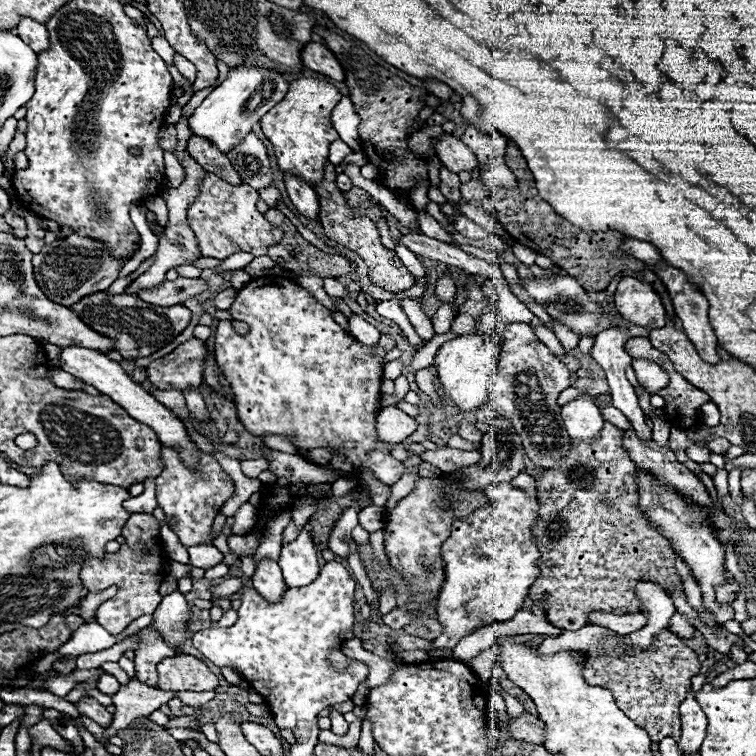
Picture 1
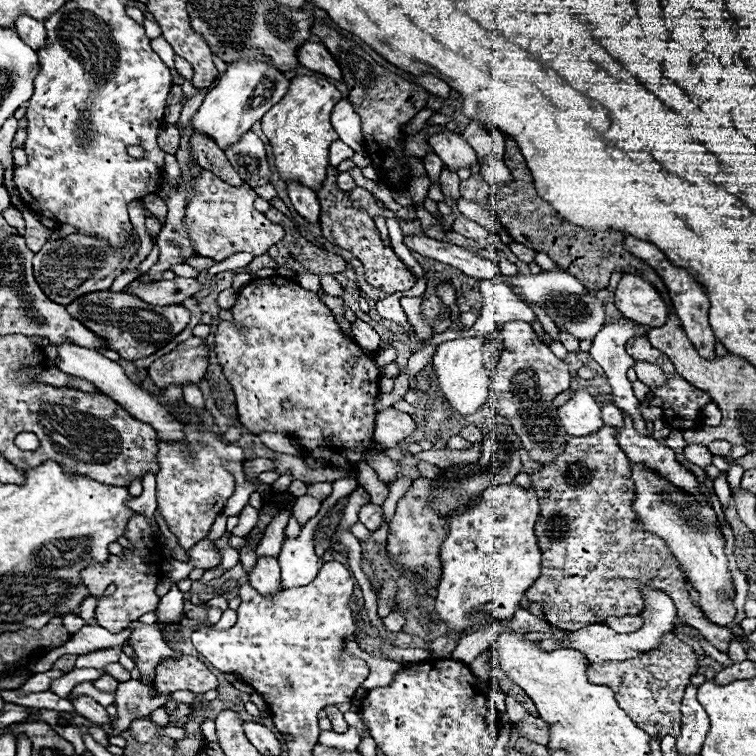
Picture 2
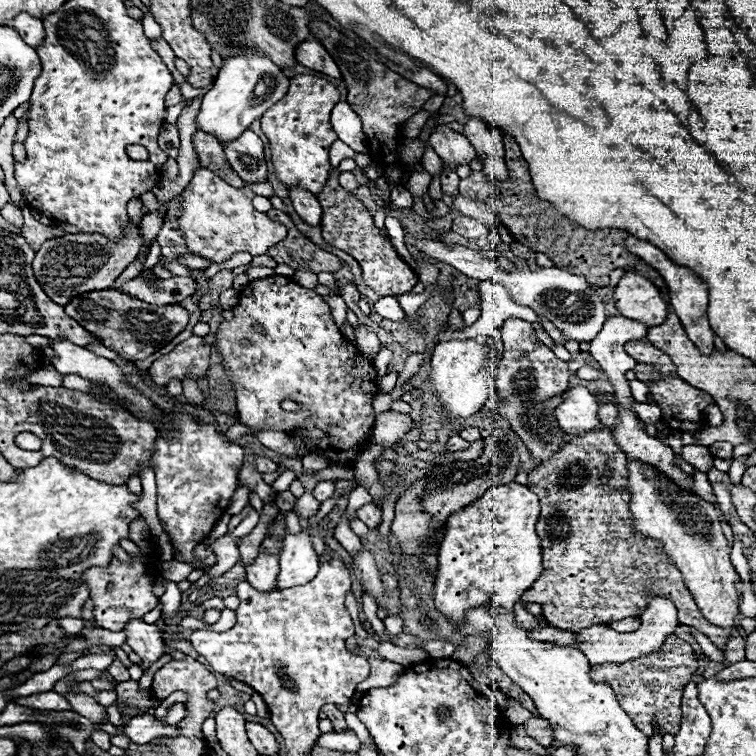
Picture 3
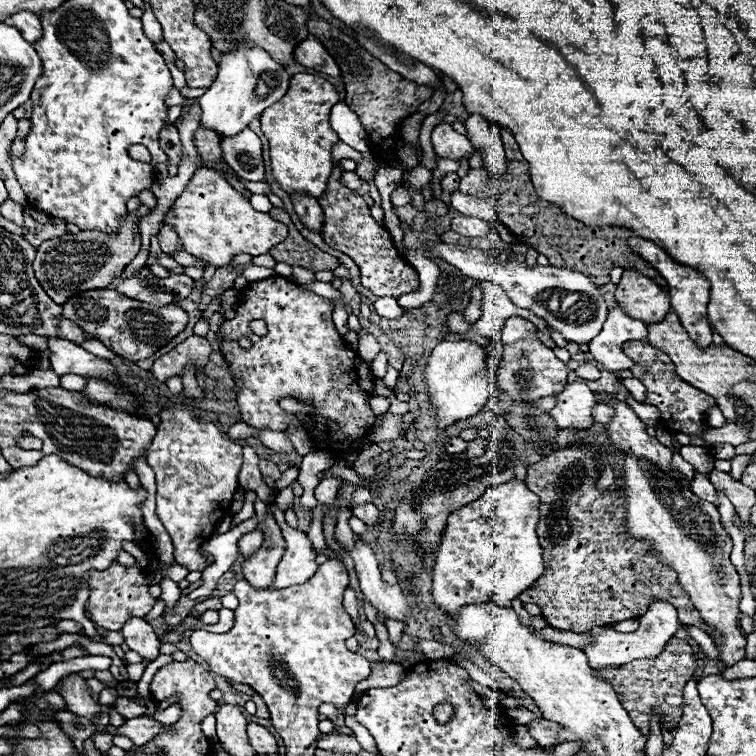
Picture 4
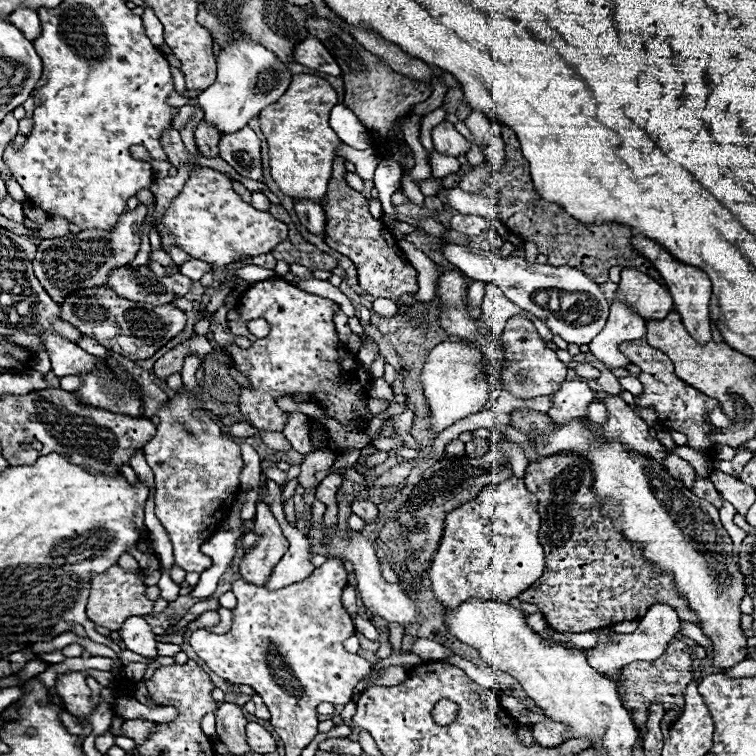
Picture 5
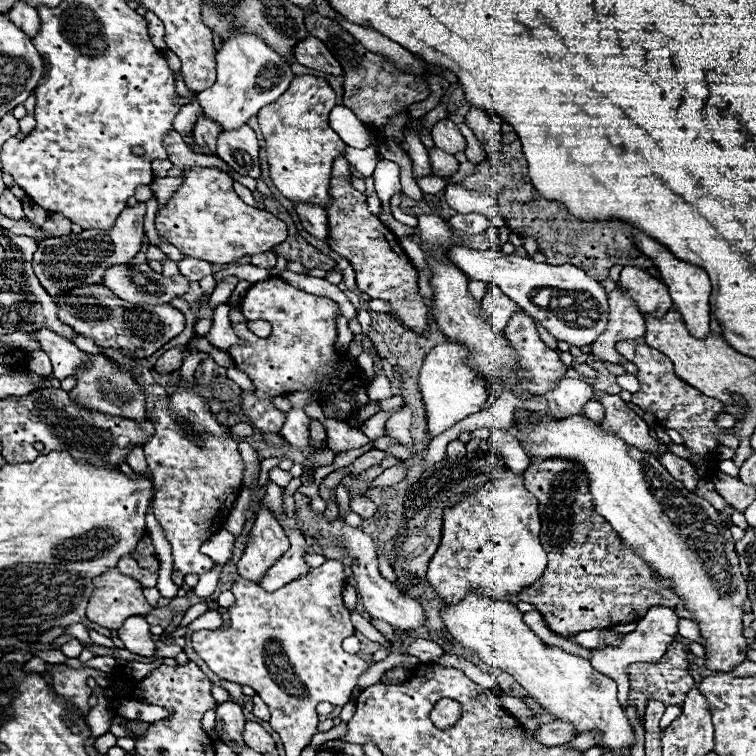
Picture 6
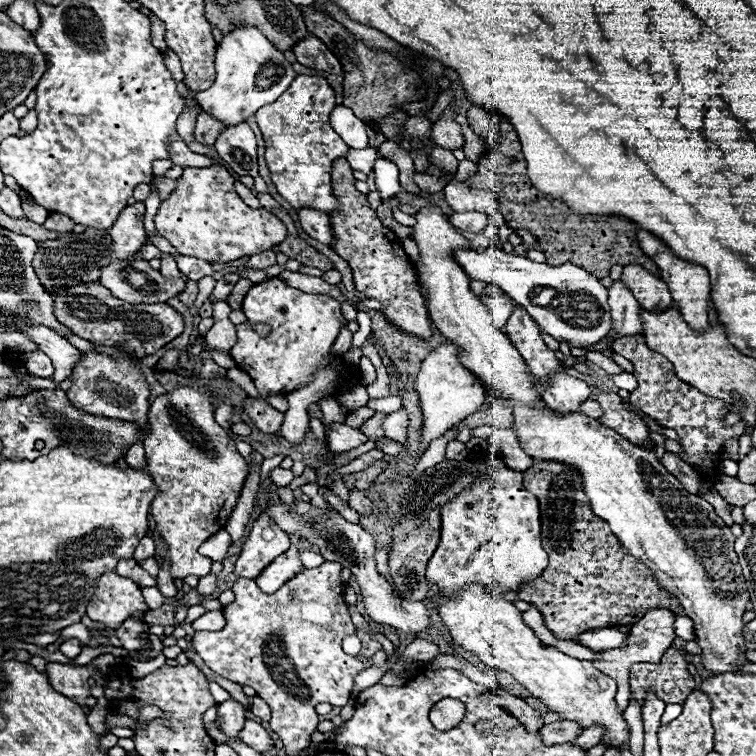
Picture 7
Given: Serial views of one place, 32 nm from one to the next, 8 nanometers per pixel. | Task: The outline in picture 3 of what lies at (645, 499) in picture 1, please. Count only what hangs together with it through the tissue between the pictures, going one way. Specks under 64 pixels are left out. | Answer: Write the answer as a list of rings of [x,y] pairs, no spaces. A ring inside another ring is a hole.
[[[628,460],[628,492],[632,530],[636,534],[650,536],[662,544],[668,560],[672,560],[672,564],[680,570],[682,582],[692,594],[702,616],[710,624],[728,630],[726,648],[722,650],[726,662],[736,664],[744,660],[746,640],[736,628],[736,616],[740,612],[736,588],[738,574],[730,562],[730,542],[722,532],[720,514],[714,504],[674,484],[658,468],[638,460]]]

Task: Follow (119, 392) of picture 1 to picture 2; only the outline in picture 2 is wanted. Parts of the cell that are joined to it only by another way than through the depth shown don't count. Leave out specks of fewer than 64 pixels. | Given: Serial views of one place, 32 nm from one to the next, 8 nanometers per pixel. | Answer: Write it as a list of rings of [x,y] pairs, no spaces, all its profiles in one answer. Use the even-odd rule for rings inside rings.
[[[68,342],[56,344],[56,348],[58,348],[56,368],[60,372],[92,382],[100,392],[104,392],[106,396],[116,400],[120,406],[124,406],[124,410],[128,410],[136,420],[152,424],[156,428],[160,440],[180,440],[180,424],[176,424],[176,420],[172,420],[172,414],[164,406],[160,406],[150,394],[146,394],[142,388],[138,388],[134,382],[130,382],[122,370],[122,366],[118,366],[114,360],[108,360],[106,356],[98,354],[96,350],[76,346],[76,344],[68,344]]]

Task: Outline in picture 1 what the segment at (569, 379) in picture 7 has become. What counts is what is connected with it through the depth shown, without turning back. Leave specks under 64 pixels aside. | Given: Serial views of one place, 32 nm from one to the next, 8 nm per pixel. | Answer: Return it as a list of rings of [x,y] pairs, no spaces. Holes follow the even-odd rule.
[[[582,394],[576,400],[564,404],[560,408],[560,416],[564,420],[564,428],[570,434],[570,438],[594,438],[600,434],[600,428],[604,424],[600,408],[592,400],[592,396]]]

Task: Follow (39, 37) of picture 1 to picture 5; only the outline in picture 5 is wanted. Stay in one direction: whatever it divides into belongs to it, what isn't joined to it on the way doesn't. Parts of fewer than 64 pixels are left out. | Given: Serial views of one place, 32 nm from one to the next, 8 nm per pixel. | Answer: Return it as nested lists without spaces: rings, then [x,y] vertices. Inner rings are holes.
[[[20,6],[8,16],[8,20],[12,24],[16,24],[16,28],[20,28],[24,32],[24,36],[28,36],[28,40],[34,40],[40,34],[40,20],[38,20],[36,10],[32,10],[32,8]]]

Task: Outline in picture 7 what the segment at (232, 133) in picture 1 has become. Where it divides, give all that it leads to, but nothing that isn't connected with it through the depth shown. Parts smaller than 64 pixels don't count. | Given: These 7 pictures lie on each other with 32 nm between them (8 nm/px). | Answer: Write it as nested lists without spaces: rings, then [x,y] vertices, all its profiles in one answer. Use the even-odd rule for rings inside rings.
[[[240,26],[224,34],[216,48],[214,64],[216,64],[216,82],[212,84],[212,88],[196,94],[194,98],[200,102],[204,112],[220,116],[220,120],[224,120],[226,126],[244,122],[258,108],[276,100],[296,78],[292,62],[284,56],[284,52],[280,52],[254,26]]]

